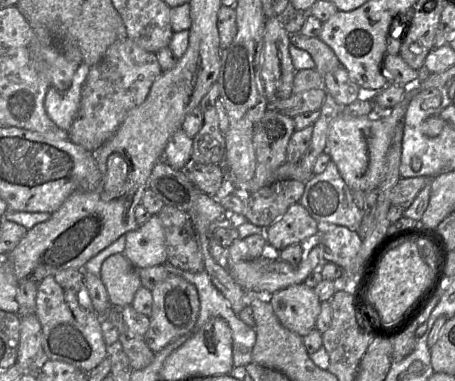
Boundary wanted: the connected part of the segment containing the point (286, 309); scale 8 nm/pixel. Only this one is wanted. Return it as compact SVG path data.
M303 283L281 289L269 296L279 322L301 337L315 328L321 302L312 288Z

